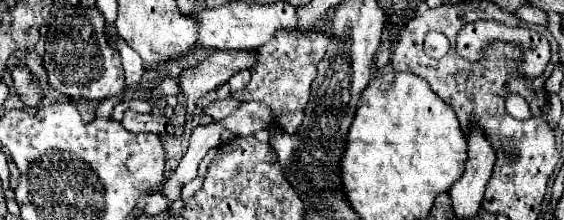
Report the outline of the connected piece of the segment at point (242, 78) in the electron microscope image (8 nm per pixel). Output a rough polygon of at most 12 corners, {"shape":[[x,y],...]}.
{"shape":[[240,71],[228,81],[232,93],[242,91],[250,71]]}

